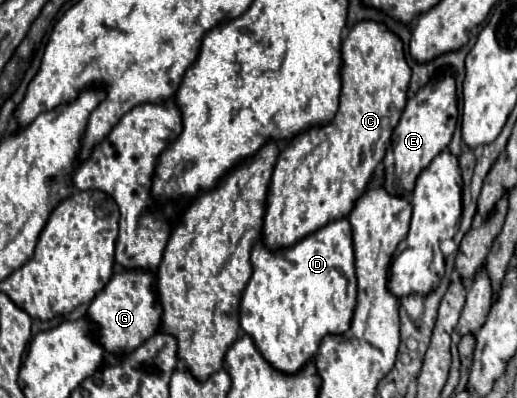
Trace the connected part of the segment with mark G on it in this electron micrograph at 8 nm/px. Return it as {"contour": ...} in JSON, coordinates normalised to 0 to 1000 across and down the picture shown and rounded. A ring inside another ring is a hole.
{"contour":[[[277,678],[226,683],[203,714],[203,724],[180,749],[168,774],[168,799],[180,799],[195,819],[195,869],[211,889],[250,889],[273,859],[284,859],[311,814],[311,774],[304,774],[300,744],[300,693]]]}

